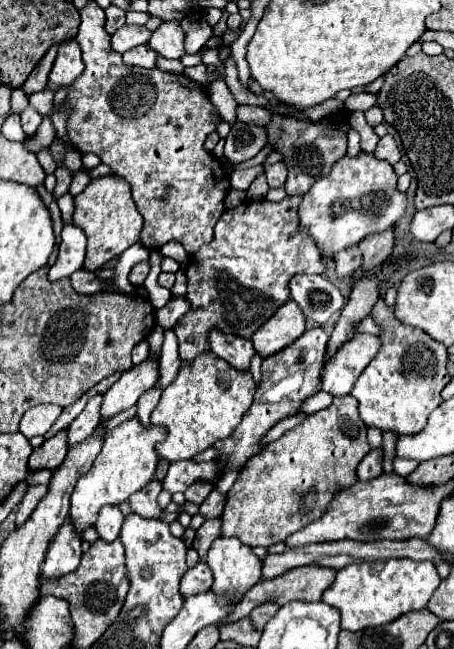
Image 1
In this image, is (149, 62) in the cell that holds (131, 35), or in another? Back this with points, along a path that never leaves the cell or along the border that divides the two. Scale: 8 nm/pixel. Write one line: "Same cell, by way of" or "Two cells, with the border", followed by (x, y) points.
Two cells, with the border (122, 55), (123, 52), (128, 52), (129, 50), (131, 50), (131, 48), (136, 48), (137, 46), (142, 45), (148, 45)

